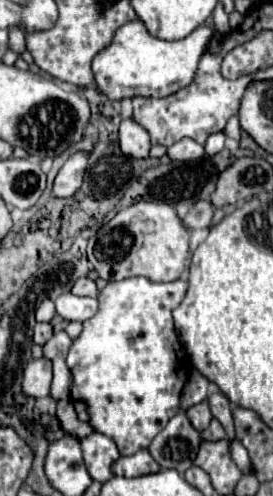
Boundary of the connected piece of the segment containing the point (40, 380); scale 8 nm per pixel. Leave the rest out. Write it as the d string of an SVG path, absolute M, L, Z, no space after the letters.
M46 358L30 360L24 368L24 380L22 380L22 392L32 398L44 398L50 394L50 382L52 382L52 364Z

